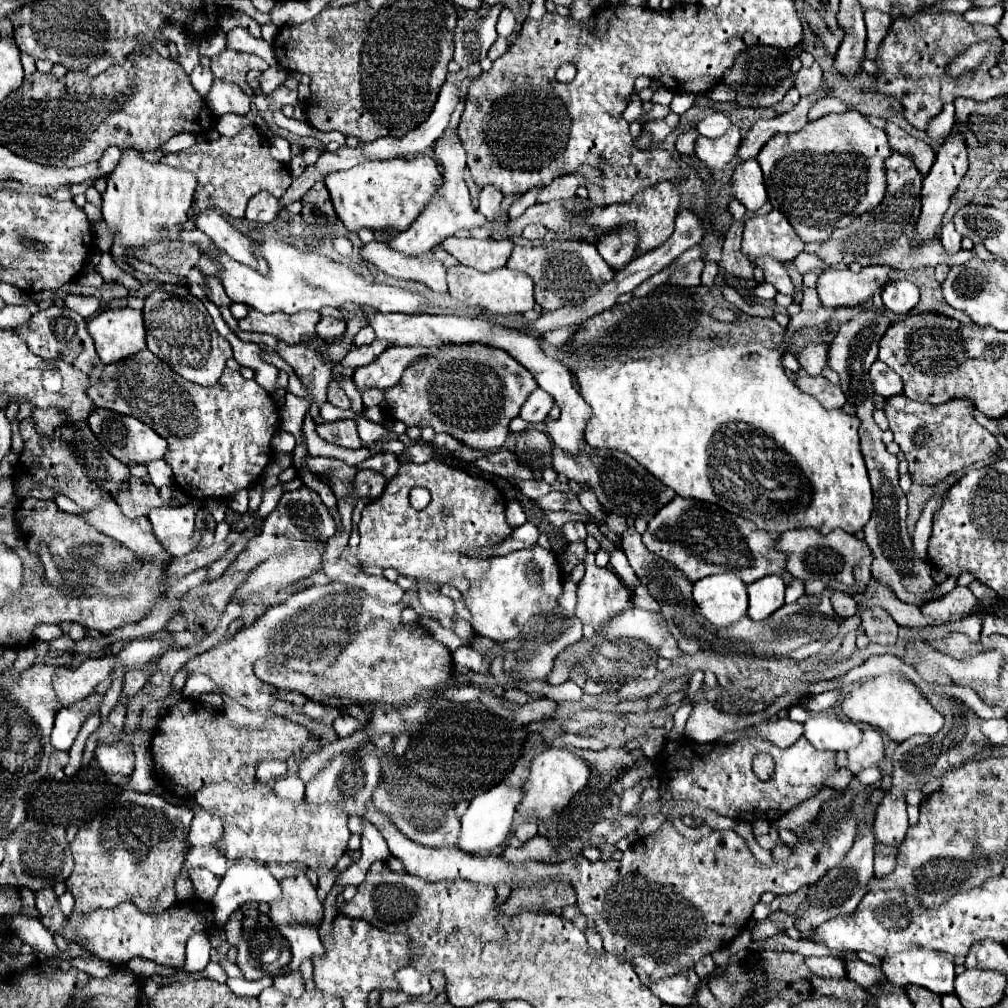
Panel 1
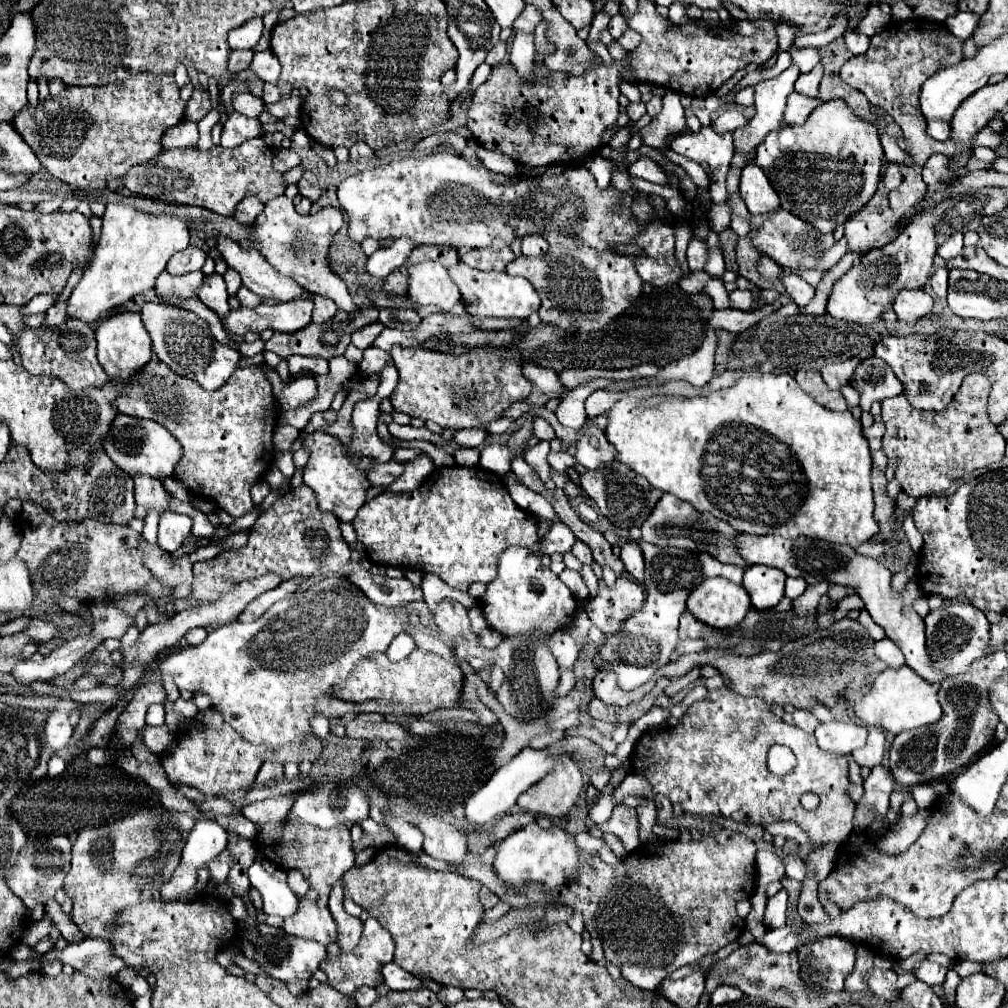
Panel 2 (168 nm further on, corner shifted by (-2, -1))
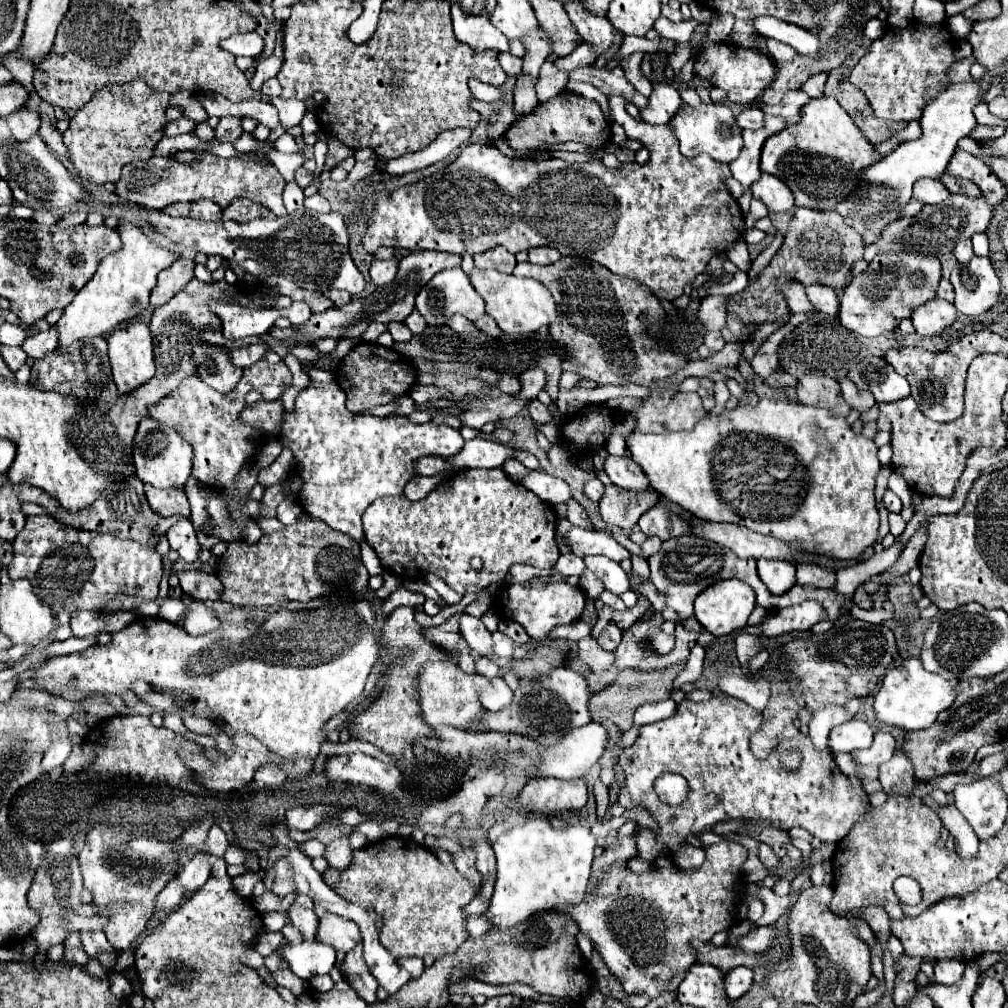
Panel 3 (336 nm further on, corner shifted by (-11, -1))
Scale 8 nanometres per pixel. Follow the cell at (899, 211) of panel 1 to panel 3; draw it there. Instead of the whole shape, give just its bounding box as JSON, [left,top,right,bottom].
[850,21,954,121]

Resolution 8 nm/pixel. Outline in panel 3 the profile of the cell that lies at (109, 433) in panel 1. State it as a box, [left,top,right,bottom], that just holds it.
[134,419,192,489]

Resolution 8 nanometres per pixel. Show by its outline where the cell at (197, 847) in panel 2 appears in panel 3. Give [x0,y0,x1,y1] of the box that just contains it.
[178,861,210,895]

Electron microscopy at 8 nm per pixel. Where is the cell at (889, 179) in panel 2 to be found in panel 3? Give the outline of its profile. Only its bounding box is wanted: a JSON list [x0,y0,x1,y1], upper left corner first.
[836,71,1000,235]

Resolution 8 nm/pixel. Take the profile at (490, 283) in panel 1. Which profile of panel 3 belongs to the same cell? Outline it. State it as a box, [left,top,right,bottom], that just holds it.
[468,269,556,335]

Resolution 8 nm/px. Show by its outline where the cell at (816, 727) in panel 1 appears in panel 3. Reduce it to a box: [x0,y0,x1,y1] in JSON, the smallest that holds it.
[830,719,874,753]

